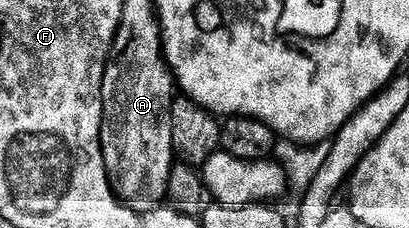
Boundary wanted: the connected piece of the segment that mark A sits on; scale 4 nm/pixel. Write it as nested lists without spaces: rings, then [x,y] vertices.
[[[124,18],[104,72],[103,125],[99,135],[107,174],[124,197],[142,192],[162,197],[166,193],[167,184],[173,179],[171,160],[176,159],[171,129],[171,104],[176,95],[177,85],[163,54],[163,32],[158,19]]]

